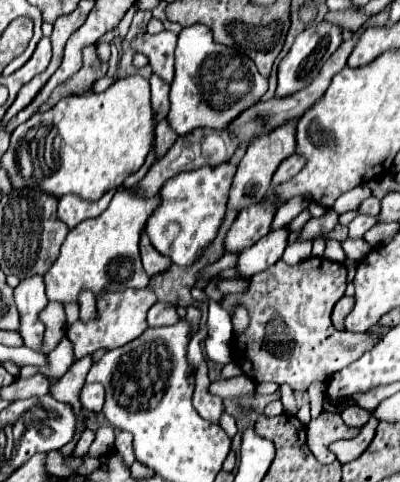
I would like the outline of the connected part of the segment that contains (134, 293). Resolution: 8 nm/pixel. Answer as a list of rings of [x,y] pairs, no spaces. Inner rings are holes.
[[[145,287],[145,289],[125,289],[125,291],[117,291],[117,293],[107,293],[103,291],[97,297],[97,317],[91,321],[75,321],[71,327],[67,327],[67,339],[73,343],[73,351],[75,351],[75,361],[93,355],[93,351],[97,349],[115,349],[115,347],[123,347],[125,343],[137,339],[145,329],[147,329],[147,311],[155,305],[157,297],[153,293],[153,289]]]

